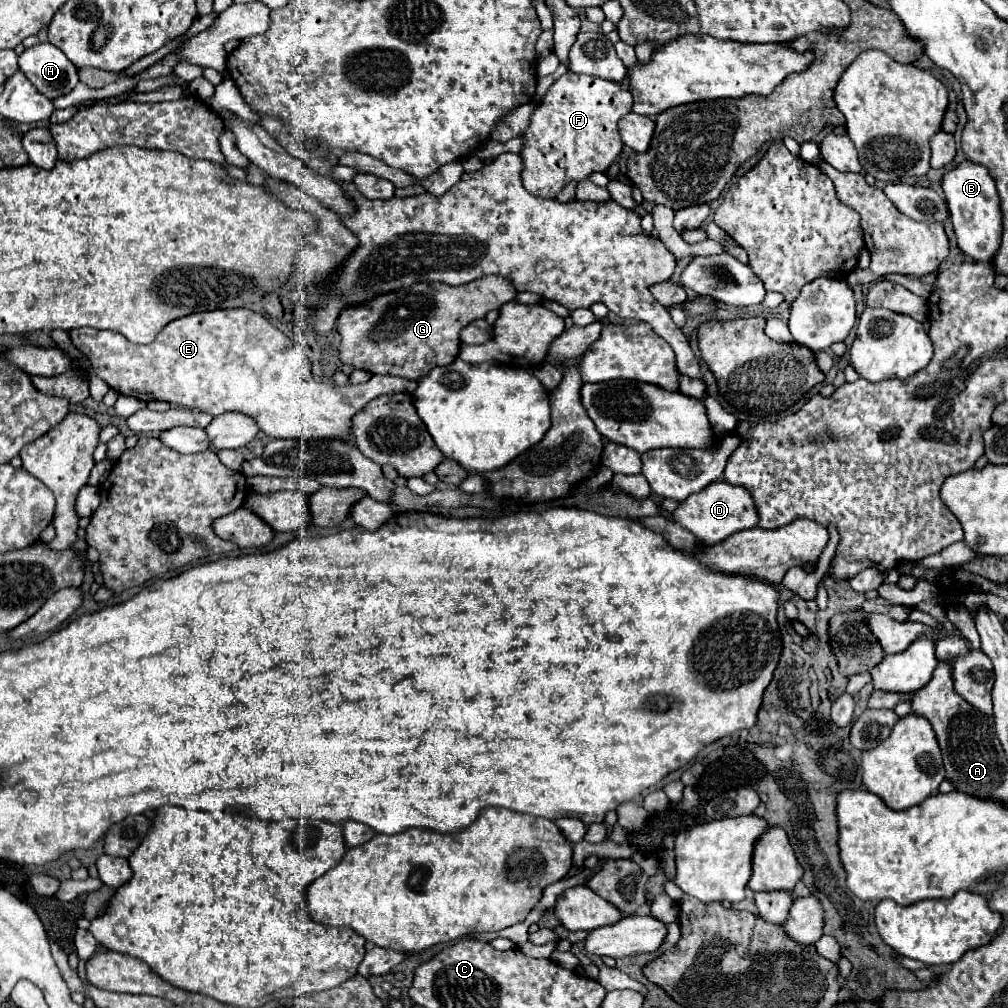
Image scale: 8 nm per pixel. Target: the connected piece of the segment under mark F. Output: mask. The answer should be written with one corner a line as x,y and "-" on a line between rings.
566,71
550,85
544,99
536,105
530,125
522,133
524,145
520,149
520,157
524,161
524,169
520,177
524,187
538,197
556,197
572,179
586,181
596,171
606,173
606,169
622,153
624,143
618,135
618,121
630,111
632,111
632,93
628,89
622,89
620,83

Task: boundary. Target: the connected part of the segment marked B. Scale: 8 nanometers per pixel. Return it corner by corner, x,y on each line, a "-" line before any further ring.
966,159
942,177
942,191
950,209
950,219
954,223
954,233
960,251
976,261
990,261
1000,245
1002,213
994,179
990,177
988,169

